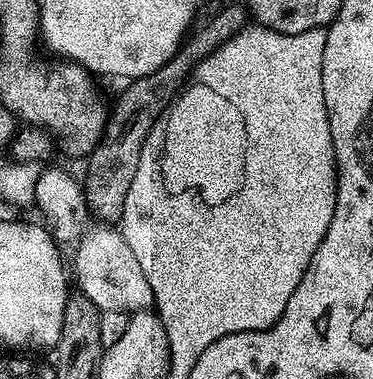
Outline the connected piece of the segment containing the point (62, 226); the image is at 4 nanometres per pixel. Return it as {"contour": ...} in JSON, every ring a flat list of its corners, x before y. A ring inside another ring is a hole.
{"contour":[[51,167,48,169,40,170,39,172,39,180,37,181,37,185,35,186,35,202,34,206,36,208,39,207,39,211,44,215,47,220,45,220,46,226,50,228,53,232,53,238,56,244,64,245,63,243,67,243,70,239,75,239,79,235,79,240,75,243,75,275,73,271,73,279,79,282,78,290,85,297,89,297,89,301,93,301,93,305,100,311,125,311,128,313,134,313,136,311,150,311,154,308,155,298,153,297,153,291,149,289,149,281,145,281,145,275,141,273,141,265,137,265,137,257,133,257,133,253,129,249,129,245,125,241,125,237,123,236,122,230,116,229,111,225,94,225,95,227,87,227,83,231,83,226,86,225,87,219,89,220,89,212,87,210,87,199,83,195,83,188,81,186,80,180,78,178,74,179,73,176,70,175,67,171,62,171,59,167]]}

